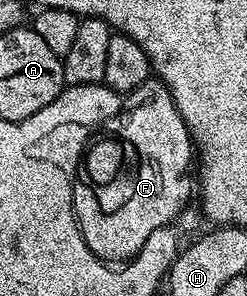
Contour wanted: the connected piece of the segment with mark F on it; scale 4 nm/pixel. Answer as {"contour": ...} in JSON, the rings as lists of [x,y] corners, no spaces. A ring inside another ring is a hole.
{"contour":[[[152,78],[126,93],[125,100],[127,108],[120,107],[114,118],[98,129],[75,170],[73,206],[79,229],[89,250],[108,262],[134,258],[153,230],[176,223],[187,199],[193,196],[193,141],[173,102],[173,94],[169,94],[162,80]]]}

